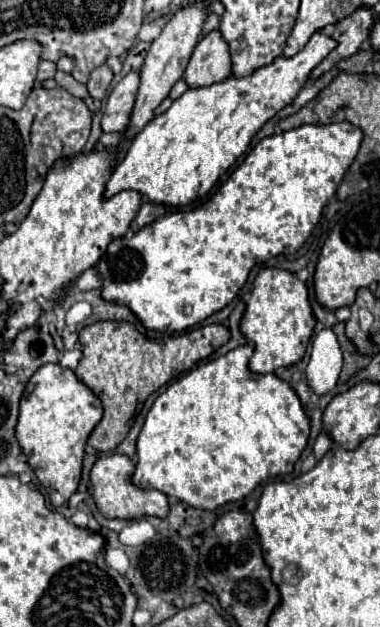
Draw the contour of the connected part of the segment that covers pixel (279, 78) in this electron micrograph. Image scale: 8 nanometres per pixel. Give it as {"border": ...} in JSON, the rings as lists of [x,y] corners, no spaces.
{"border":[[[317,30],[309,44],[299,50],[295,56],[277,56],[267,66],[253,70],[249,76],[227,76],[223,82],[205,86],[205,88],[189,88],[177,100],[173,100],[171,108],[165,114],[155,116],[147,122],[147,126],[131,140],[131,146],[125,158],[117,164],[111,180],[107,182],[105,196],[113,196],[121,190],[137,190],[145,194],[149,202],[165,202],[171,206],[185,206],[195,202],[197,198],[211,192],[213,186],[225,176],[225,172],[245,154],[251,144],[251,138],[259,132],[259,128],[273,118],[281,108],[291,104],[303,84],[307,82],[311,70],[337,46],[337,40],[327,36],[323,30]]]}

